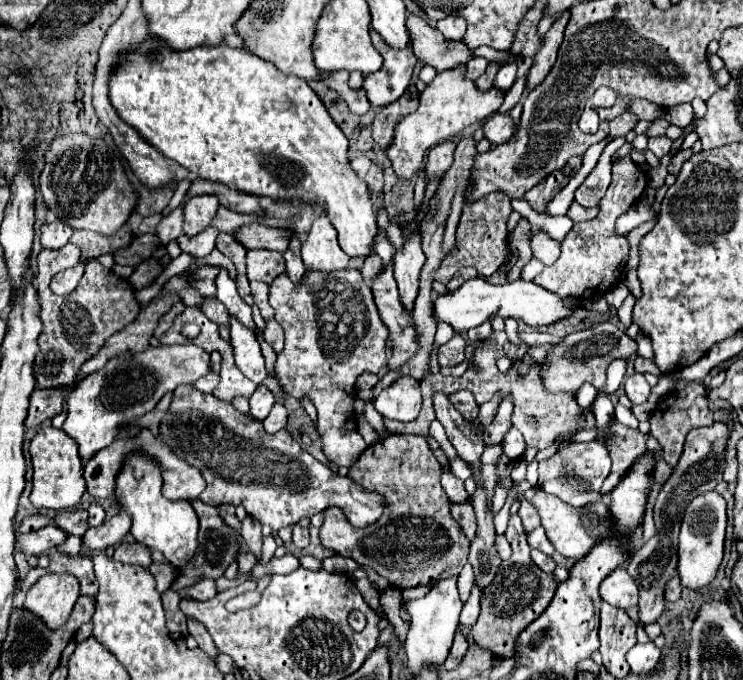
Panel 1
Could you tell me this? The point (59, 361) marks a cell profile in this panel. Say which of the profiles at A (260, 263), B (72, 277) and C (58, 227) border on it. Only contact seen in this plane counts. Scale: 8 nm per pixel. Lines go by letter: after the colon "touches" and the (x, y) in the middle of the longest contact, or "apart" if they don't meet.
A: apart
B: touches (62, 270)
C: touches (56, 248)

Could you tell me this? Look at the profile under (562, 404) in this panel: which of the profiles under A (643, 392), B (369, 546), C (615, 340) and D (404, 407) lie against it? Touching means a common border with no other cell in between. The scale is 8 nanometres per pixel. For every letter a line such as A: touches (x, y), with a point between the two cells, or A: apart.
A: apart
B: touches (411, 434)
C: touches (548, 388)
D: touches (419, 411)

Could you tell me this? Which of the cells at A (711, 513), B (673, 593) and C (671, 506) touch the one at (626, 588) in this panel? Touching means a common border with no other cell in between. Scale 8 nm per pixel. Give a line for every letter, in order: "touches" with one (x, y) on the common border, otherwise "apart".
A: apart
B: apart
C: touches (636, 584)

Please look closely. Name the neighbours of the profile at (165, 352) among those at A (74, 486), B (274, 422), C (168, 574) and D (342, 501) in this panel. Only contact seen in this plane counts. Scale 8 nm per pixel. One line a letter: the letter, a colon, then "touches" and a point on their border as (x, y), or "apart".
A: touches (76, 443)
B: apart
C: apart
D: touches (183, 384)

